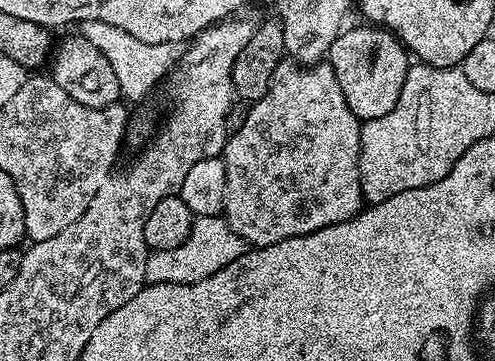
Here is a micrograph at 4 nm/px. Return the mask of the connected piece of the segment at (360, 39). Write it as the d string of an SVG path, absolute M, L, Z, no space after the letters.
M380 25L364 26L350 26L338 35L327 56L335 73L335 81L339 81L339 89L343 89L347 105L351 105L351 113L355 113L355 117L362 121L387 117L387 113L395 109L395 101L399 101L403 81L407 81L411 66L410 52L405 50L401 40L393 32Z

